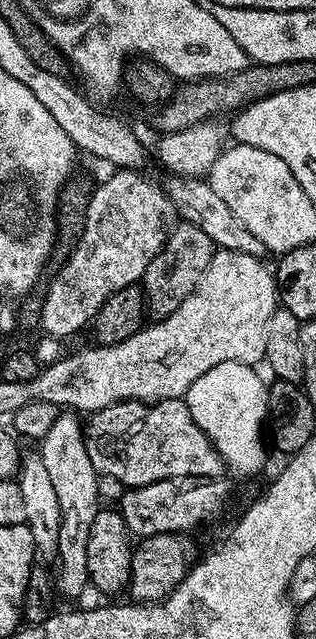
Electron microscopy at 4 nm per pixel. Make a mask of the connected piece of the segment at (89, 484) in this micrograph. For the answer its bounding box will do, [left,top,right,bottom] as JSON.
[39,410,102,596]

